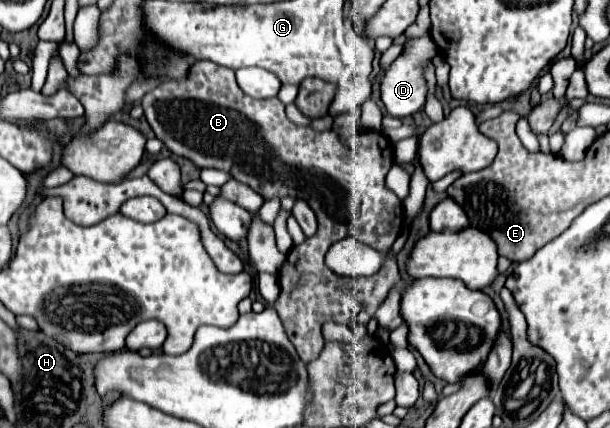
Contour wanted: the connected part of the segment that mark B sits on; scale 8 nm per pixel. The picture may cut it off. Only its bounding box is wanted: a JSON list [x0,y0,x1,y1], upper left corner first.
[143,61,403,363]

